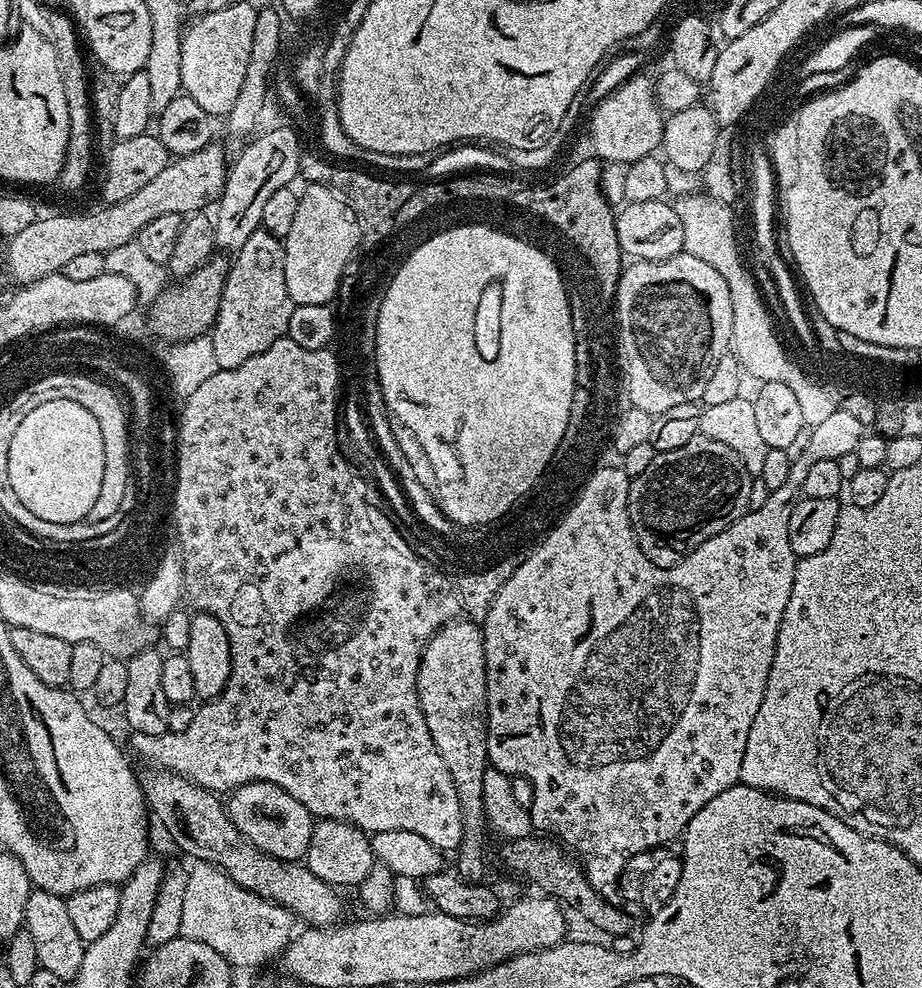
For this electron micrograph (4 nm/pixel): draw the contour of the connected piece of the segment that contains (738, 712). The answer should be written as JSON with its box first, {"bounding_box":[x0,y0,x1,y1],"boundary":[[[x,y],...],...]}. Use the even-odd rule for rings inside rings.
{"bounding_box":[482,410,866,898],"boundary":[[[833,410],[830,418],[825,418],[824,421],[811,425],[812,433],[810,434],[810,442],[802,449],[802,454],[792,457],[792,465],[790,466],[790,478],[786,478],[786,482],[782,482],[782,486],[771,489],[766,503],[757,508],[751,509],[740,516],[733,524],[726,526],[726,530],[722,530],[718,534],[714,534],[714,538],[710,538],[706,542],[702,542],[702,546],[698,546],[692,551],[689,556],[685,556],[680,563],[674,565],[673,568],[659,568],[658,565],[652,564],[650,558],[646,558],[646,554],[642,554],[642,550],[638,546],[638,538],[632,529],[630,522],[630,514],[628,513],[628,486],[630,477],[625,474],[623,467],[613,466],[607,467],[603,472],[598,472],[595,480],[588,484],[588,489],[584,492],[583,500],[576,506],[575,511],[568,520],[564,520],[564,524],[556,529],[556,532],[549,537],[548,542],[544,547],[540,548],[532,556],[529,563],[531,569],[540,571],[540,574],[535,572],[522,571],[511,575],[509,580],[505,582],[500,590],[498,590],[497,597],[494,598],[493,605],[488,608],[488,617],[482,622],[482,629],[484,634],[485,644],[485,674],[488,681],[488,707],[487,707],[487,723],[488,723],[488,762],[493,768],[497,768],[500,772],[505,772],[507,776],[525,776],[527,780],[534,786],[534,802],[530,809],[532,814],[532,827],[537,833],[547,834],[549,837],[555,838],[565,849],[571,850],[574,853],[575,859],[578,861],[581,868],[583,868],[586,878],[590,882],[590,886],[600,896],[605,898],[612,898],[617,895],[618,885],[620,883],[620,876],[623,873],[623,868],[630,858],[636,854],[642,854],[643,851],[650,851],[652,848],[663,848],[671,845],[671,840],[683,837],[685,828],[688,827],[690,818],[694,818],[694,814],[698,814],[698,810],[702,810],[702,806],[706,806],[706,802],[710,802],[710,798],[714,798],[722,790],[733,788],[736,784],[740,783],[740,771],[742,770],[742,754],[746,754],[746,738],[750,738],[750,726],[754,726],[754,714],[758,714],[758,706],[762,706],[762,694],[766,694],[766,678],[770,678],[770,666],[774,662],[774,650],[778,642],[778,630],[780,623],[784,617],[786,610],[786,602],[790,602],[790,590],[794,586],[794,570],[796,569],[796,561],[798,557],[794,554],[794,550],[790,550],[790,514],[792,508],[796,505],[797,500],[801,499],[802,489],[806,482],[806,470],[810,470],[810,466],[814,466],[814,462],[819,460],[840,460],[842,454],[850,454],[856,450],[858,442],[864,435],[866,435],[865,421],[860,421],[858,417],[852,412],[840,412],[840,410]],[[626,590],[626,596],[634,598],[632,612],[628,612],[628,616],[622,618],[604,618],[608,616],[608,604],[612,604],[612,600],[608,602],[608,596],[612,598],[612,592],[620,594]]]}

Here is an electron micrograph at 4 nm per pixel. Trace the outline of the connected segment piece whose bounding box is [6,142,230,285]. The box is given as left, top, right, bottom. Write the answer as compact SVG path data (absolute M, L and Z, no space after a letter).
M213 142L205 146L200 152L190 153L188 155L177 155L175 159L168 163L166 170L158 174L158 178L153 178L151 182L146 182L138 194L126 198L117 204L105 203L104 208L97 212L88 212L86 214L56 214L46 218L39 217L29 221L25 230L12 236L9 239L8 250L6 252L6 264L11 276L16 280L15 283L29 284L37 281L38 278L49 276L58 271L63 271L66 263L77 255L103 252L107 253L118 246L126 246L133 243L139 237L142 226L146 222L154 222L161 214L170 214L178 212L181 214L196 214L209 204L215 205L220 199L224 183L228 177L230 167L229 161L224 161L224 152L218 146L219 143Z

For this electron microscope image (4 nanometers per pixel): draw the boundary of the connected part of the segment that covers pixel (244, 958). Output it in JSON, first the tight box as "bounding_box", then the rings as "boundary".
{"bounding_box":[181,862,294,970],"boundary":[[[196,862],[193,865],[187,869],[181,936],[194,942],[206,942],[206,946],[218,950],[218,954],[222,954],[222,958],[226,958],[236,970],[256,968],[266,963],[275,952],[276,955],[283,953],[294,936],[294,917],[288,909],[246,890],[214,864]]]}

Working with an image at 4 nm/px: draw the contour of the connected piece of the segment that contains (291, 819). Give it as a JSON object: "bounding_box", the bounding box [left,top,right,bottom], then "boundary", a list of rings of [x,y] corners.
{"bounding_box":[226,780,314,862],"boundary":[[[251,780],[241,788],[233,788],[226,800],[228,817],[241,834],[260,852],[285,862],[300,862],[308,855],[314,817],[286,790],[270,782]]]}

